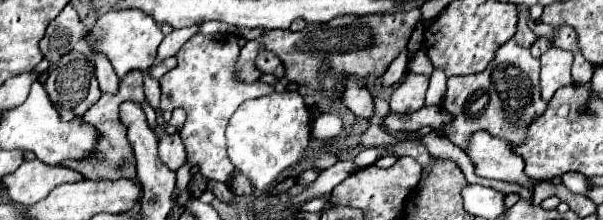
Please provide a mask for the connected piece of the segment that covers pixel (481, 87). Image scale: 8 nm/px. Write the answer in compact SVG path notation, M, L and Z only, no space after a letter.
M508 41L498 47L490 65L474 75L458 75L448 79L448 91L444 95L442 107L450 113L452 121L446 123L442 133L460 149L466 149L470 133L488 131L492 137L504 139L510 145L522 145L526 141L526 129L538 115L548 107L538 93L540 81L540 59L532 57L528 49L520 47L516 41Z

